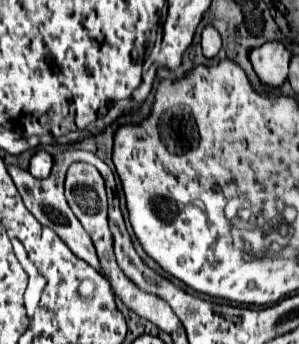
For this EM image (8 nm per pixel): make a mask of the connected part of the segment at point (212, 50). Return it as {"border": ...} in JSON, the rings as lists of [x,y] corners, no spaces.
{"border":[[[206,26],[202,32],[202,54],[206,58],[214,58],[220,52],[220,46],[222,46],[220,34],[212,26]]]}

